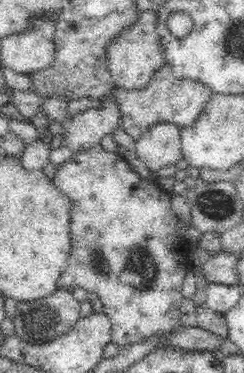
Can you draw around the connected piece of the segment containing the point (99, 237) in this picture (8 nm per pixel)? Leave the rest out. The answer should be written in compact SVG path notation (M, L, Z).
M101 145L88 147L80 152L75 152L66 160L66 164L58 167L58 171L53 176L53 181L56 186L59 186L68 197L72 199L72 222L71 222L71 256L67 260L67 265L63 268L60 278L55 282L55 290L72 290L75 287L85 288L88 292L96 292L99 300L104 304L104 312L111 318L112 321L112 342L118 345L134 344L142 342L152 336L160 337L163 334L169 333L181 324L181 304L184 300L182 295L182 282L184 280L184 270L186 268L178 268L174 264L184 264L184 258L176 258L178 250L182 248L180 242L192 242L186 232L181 232L178 229L178 221L172 214L169 207L168 192L162 191L157 181L142 178L138 172L132 170L132 166L118 153L108 153Z

